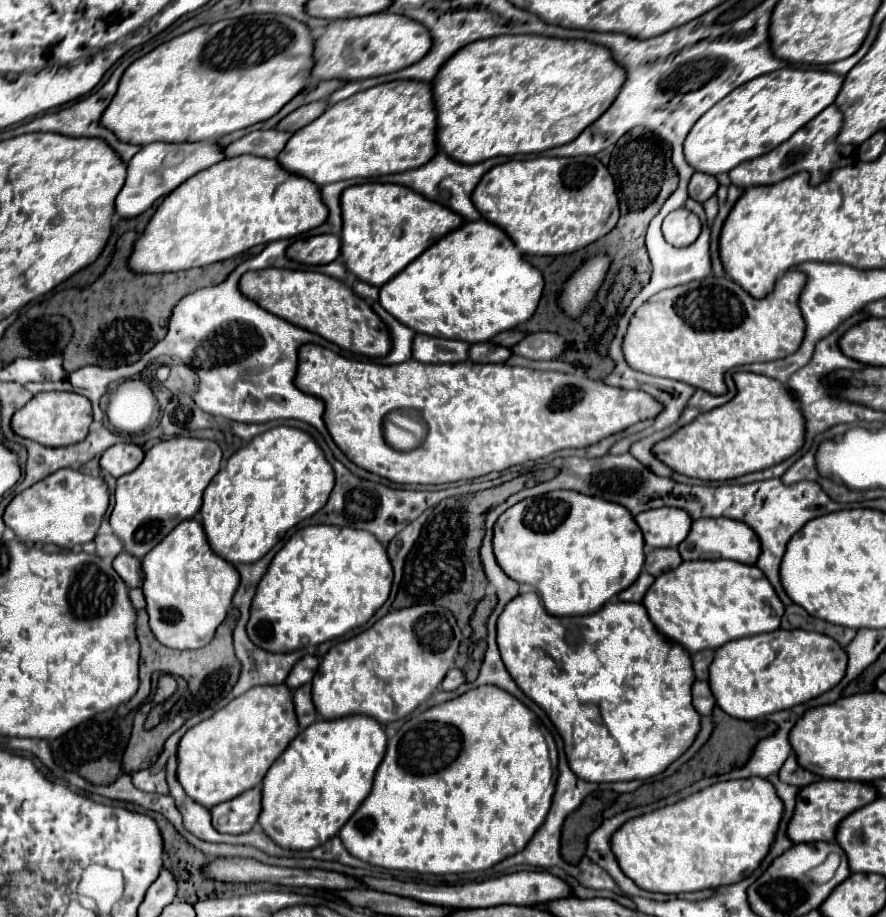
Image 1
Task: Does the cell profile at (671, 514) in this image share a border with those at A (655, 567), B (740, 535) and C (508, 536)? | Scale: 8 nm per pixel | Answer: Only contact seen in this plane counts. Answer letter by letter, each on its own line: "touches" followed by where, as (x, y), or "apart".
A: touches (665, 547)
B: touches (687, 535)
C: touches (640, 529)

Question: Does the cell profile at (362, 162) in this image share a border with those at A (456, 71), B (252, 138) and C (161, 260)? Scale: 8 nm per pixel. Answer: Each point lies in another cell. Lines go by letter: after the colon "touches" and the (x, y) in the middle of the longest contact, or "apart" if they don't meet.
A: touches (436, 116)
B: touches (284, 146)
C: touches (297, 173)

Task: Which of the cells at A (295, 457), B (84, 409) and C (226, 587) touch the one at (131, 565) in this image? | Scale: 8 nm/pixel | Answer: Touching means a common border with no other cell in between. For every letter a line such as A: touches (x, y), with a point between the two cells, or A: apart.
A: apart
B: apart
C: touches (142, 573)

